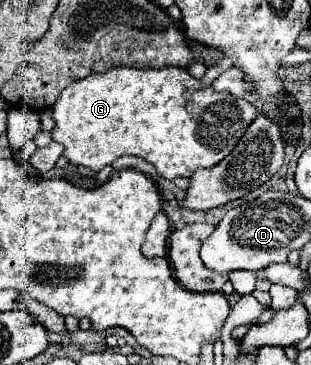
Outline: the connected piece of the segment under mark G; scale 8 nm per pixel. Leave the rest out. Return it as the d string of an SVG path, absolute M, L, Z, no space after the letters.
M115 67L115 69L109 69L107 73L93 73L93 75L85 77L85 79L81 79L81 81L75 81L75 83L67 85L65 91L61 91L59 99L57 99L55 105L53 105L53 119L55 119L57 125L55 125L55 129L51 131L51 135L53 135L53 139L55 139L57 143L53 141L49 147L37 149L35 155L31 157L31 165L43 175L43 173L47 173L49 169L55 167L55 161L57 161L57 159L61 157L61 153L63 153L63 155L69 159L69 163L73 163L73 165L83 165L83 167L89 167L89 169L93 169L93 171L101 171L103 167L111 165L117 157L135 155L135 157L141 157L141 159L149 161L151 165L155 165L157 173L159 173L163 179L173 181L175 177L191 177L197 169L213 167L213 165L217 165L223 157L227 157L227 155L233 151L233 147L237 145L237 141L241 139L241 135L245 133L245 129L247 129L247 127L251 125L251 121L255 119L255 115L257 115L257 109L255 109L249 101L245 101L245 99L241 99L241 97L233 97L231 93L225 93L225 91L217 93L213 87L201 87L199 81L197 81L195 77L189 75L187 69L179 69L179 67L165 67L165 69Z

